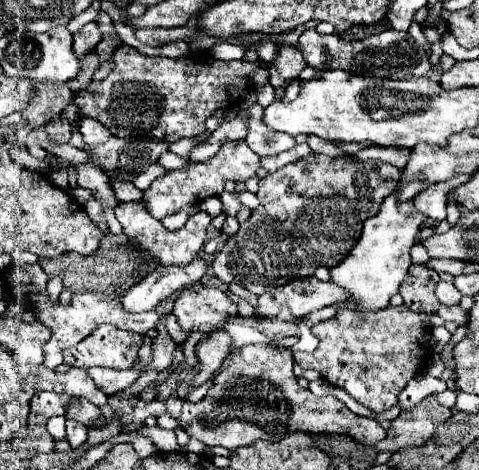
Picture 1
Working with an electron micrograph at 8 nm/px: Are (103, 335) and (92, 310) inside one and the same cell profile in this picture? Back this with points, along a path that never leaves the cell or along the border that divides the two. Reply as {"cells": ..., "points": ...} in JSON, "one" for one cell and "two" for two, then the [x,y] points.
{"cells":"two","points":[[63,362],[64,350],[75,346],[78,342],[92,334],[98,326],[104,324],[111,324],[116,326],[116,328],[141,334],[143,337]]}

